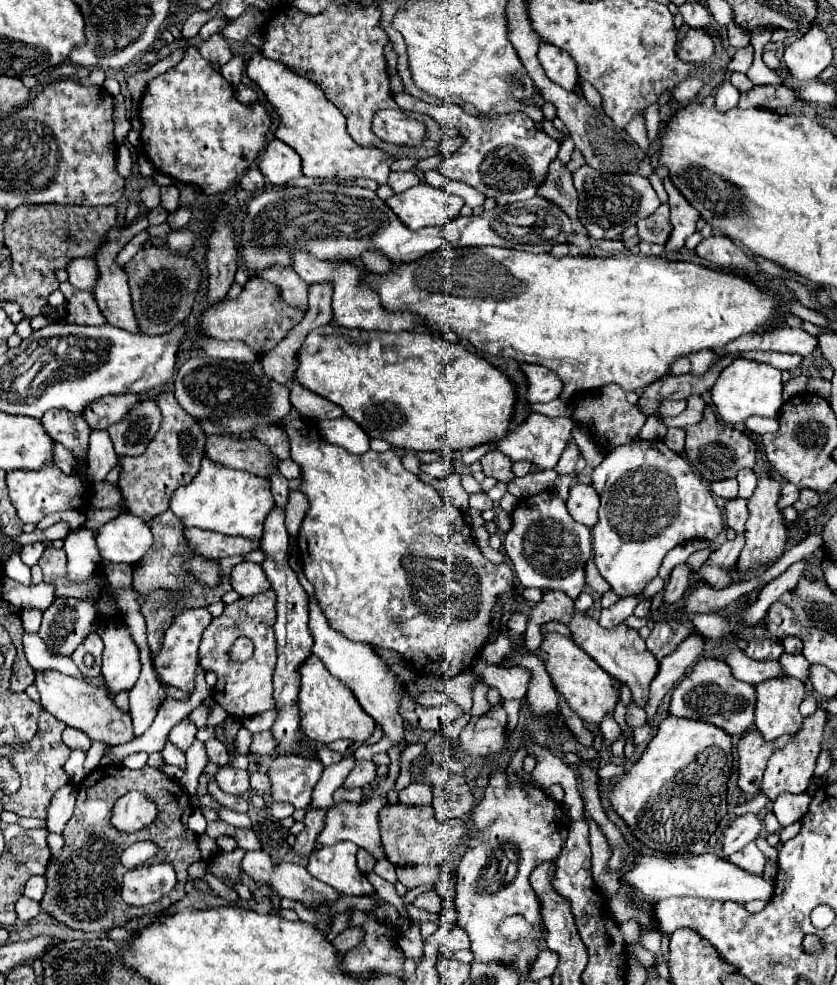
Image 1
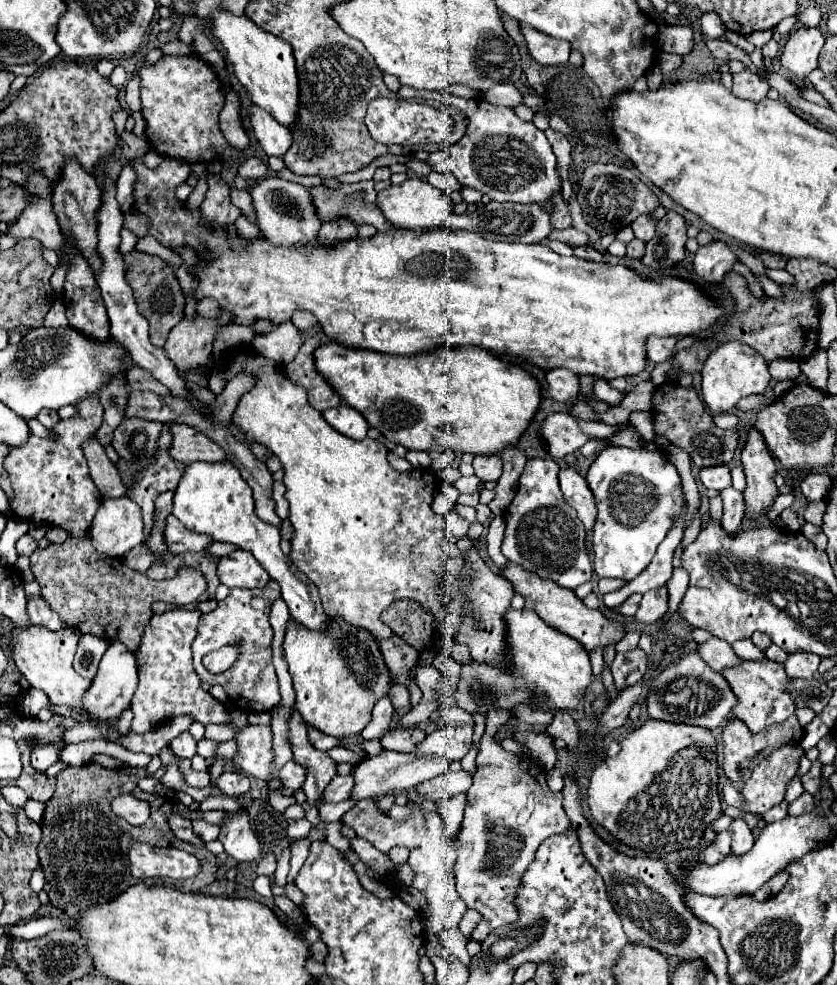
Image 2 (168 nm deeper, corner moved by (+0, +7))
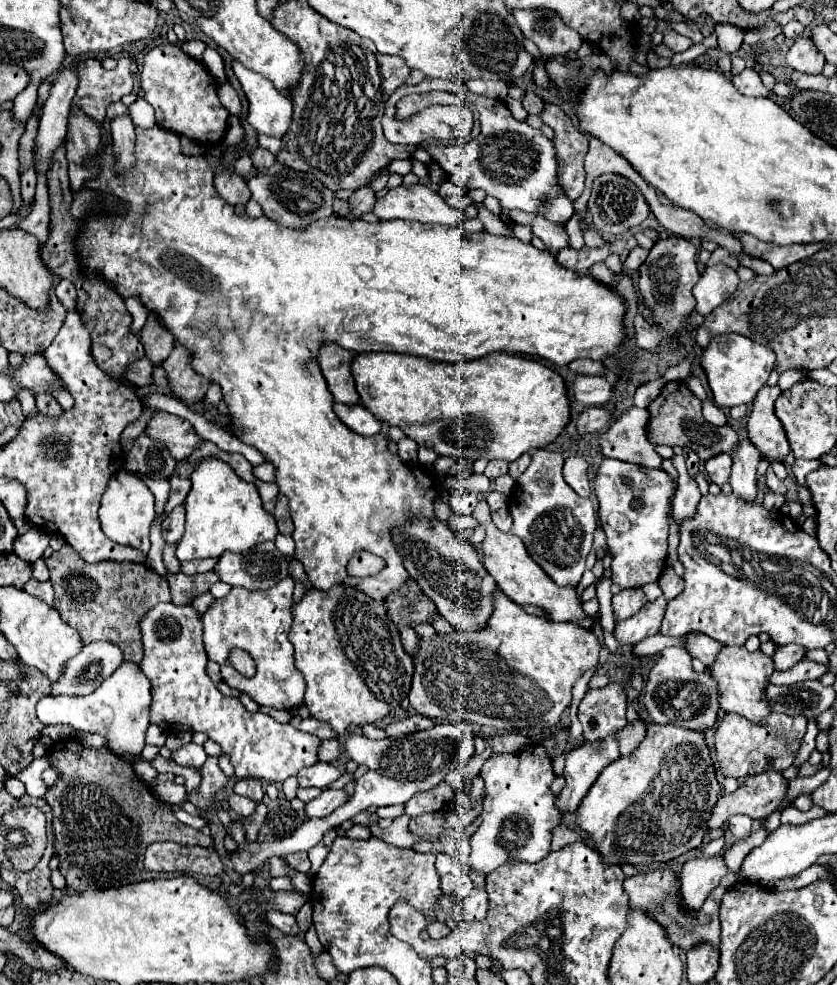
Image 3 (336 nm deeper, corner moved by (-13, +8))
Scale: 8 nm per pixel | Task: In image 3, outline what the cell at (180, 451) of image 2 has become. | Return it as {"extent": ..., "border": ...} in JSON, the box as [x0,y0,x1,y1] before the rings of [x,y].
{"extent":[145,411,201,461],"border":[[[163,411],[151,417],[145,431],[151,439],[159,441],[165,449],[169,449],[171,457],[177,461],[183,461],[201,441],[201,437],[195,433],[193,425],[187,419]]]}

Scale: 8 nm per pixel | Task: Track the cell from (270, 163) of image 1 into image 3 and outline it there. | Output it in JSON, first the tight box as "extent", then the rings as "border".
{"extent":[233,59,291,137],"border":[[[233,59],[233,71],[239,79],[247,103],[247,123],[265,135],[283,137],[287,127],[291,125],[291,99],[275,89],[267,77],[243,67],[239,61]]]}

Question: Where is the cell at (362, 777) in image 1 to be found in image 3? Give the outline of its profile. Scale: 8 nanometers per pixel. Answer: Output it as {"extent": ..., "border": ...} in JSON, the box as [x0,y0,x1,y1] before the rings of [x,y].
{"extent":[305,789,345,819],"border":[[[325,789],[319,797],[311,799],[305,805],[305,813],[309,819],[321,819],[321,817],[329,817],[337,807],[341,807],[345,803],[345,793],[343,789],[333,791],[333,789]]]}

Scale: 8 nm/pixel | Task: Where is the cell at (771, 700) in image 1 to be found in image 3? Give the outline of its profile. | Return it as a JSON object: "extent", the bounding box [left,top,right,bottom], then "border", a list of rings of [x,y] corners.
{"extent":[709,647,773,721],"border":[[[723,647],[719,657],[715,659],[715,665],[709,667],[711,677],[715,677],[719,685],[719,707],[725,713],[737,713],[741,717],[747,717],[749,721],[761,721],[771,713],[763,697],[763,691],[773,671],[773,661],[761,651],[751,653],[745,647]]]}

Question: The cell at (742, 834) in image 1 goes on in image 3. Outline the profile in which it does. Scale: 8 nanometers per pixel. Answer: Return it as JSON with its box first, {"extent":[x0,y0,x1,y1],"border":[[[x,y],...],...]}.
{"extent":[679,857,727,913],"border":[[[697,857],[691,859],[683,865],[681,869],[681,887],[679,887],[679,897],[681,897],[681,909],[685,913],[697,913],[707,899],[707,895],[719,885],[721,877],[727,873],[727,867],[723,863],[723,857]]]}

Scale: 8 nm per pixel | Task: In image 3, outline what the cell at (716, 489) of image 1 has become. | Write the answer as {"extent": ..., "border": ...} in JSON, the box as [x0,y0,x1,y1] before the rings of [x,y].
{"extent":[705,453,731,485],"border":[[[719,453],[711,459],[707,459],[705,461],[705,471],[707,471],[709,481],[713,481],[717,485],[727,483],[729,475],[731,475],[731,455],[729,453]]]}

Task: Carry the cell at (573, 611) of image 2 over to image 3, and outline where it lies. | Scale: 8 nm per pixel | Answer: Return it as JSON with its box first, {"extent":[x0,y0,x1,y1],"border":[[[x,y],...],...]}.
{"extent":[473,499,587,621],"border":[[[481,499],[473,511],[473,517],[477,519],[477,523],[481,527],[485,527],[485,539],[481,543],[481,563],[487,569],[487,573],[495,579],[497,587],[515,603],[525,605],[537,605],[547,613],[547,619],[551,621],[577,621],[587,617],[581,609],[581,603],[575,595],[575,587],[559,587],[551,581],[551,577],[547,577],[543,573],[543,569],[529,557],[523,541],[519,541],[519,537],[511,535],[511,533],[503,533],[499,531],[493,523],[491,523],[491,515],[489,515],[489,507],[487,503]]]}

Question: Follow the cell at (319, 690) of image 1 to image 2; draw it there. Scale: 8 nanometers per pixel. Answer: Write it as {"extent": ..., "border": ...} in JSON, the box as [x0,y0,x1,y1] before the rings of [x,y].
{"extent":[282,618,388,738],"border":[[[340,618],[328,620],[328,626],[330,628],[326,632],[314,632],[300,626],[296,620],[288,620],[286,638],[282,646],[296,690],[296,710],[308,726],[314,726],[322,734],[336,738],[356,736],[370,724],[372,706],[388,690],[388,668],[378,650],[378,642],[370,632],[358,630]]]}

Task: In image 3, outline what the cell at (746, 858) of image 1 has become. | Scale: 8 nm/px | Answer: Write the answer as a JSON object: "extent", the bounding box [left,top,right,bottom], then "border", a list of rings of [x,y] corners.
{"extent":[727,815,753,839],"border":[[[735,815],[735,817],[729,817],[727,821],[727,827],[735,839],[745,839],[751,833],[751,825],[753,825],[753,819],[747,815]]]}

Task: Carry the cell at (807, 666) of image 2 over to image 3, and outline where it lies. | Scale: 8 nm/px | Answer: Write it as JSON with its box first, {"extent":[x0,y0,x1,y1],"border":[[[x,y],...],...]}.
{"extent":[771,643,805,671],"border":[[[791,643],[791,645],[779,645],[775,649],[775,655],[771,657],[771,661],[775,661],[775,669],[777,671],[787,671],[791,669],[797,661],[801,661],[805,655],[805,649]]]}

